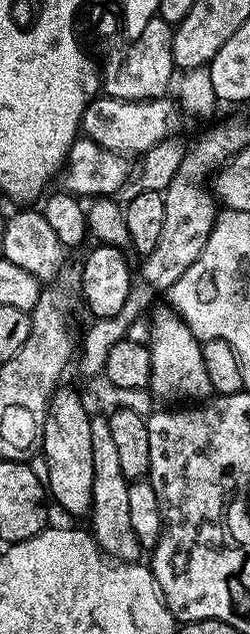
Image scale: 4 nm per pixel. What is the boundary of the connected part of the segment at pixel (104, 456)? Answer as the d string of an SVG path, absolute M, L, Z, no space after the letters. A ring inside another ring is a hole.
M107 416L92 417L90 423L90 447L94 451L94 487L92 488L92 508L90 532L100 548L109 557L118 561L136 563L141 560L142 550L138 535L134 535L134 526L130 523L129 480L122 475L122 462L118 460L118 447L114 444L114 435L110 432Z

